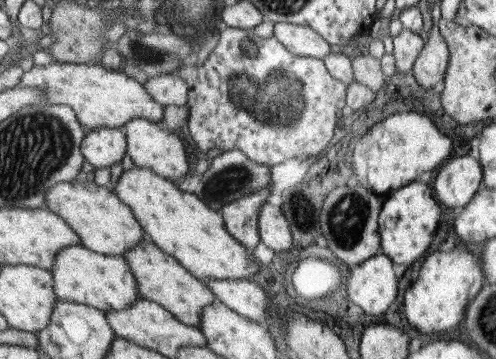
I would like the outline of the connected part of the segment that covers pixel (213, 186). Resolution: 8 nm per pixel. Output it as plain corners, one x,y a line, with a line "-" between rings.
233,149
216,156
207,172
187,177
178,187
182,191
195,193
205,204
219,211
226,204
265,188
270,181
269,165
253,162
243,151

